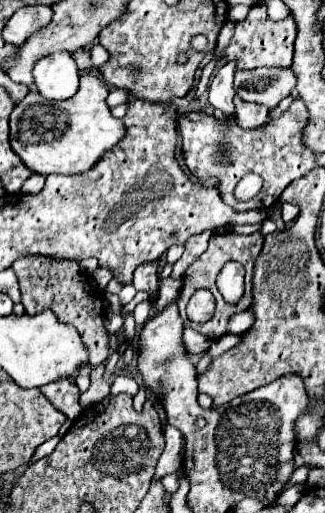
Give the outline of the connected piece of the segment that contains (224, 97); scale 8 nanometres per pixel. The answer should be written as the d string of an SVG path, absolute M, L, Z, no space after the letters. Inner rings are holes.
M232 61L232 63L226 63L224 67L220 67L218 69L218 73L214 75L214 79L212 79L212 83L210 83L210 97L208 97L208 101L210 101L210 105L214 107L214 109L218 109L218 111L222 111L224 115L226 115L226 119L234 119L236 117L236 111L234 111L234 95L236 95L236 91L234 91L234 85L232 85L232 81L234 81L234 71L236 71L236 63Z

